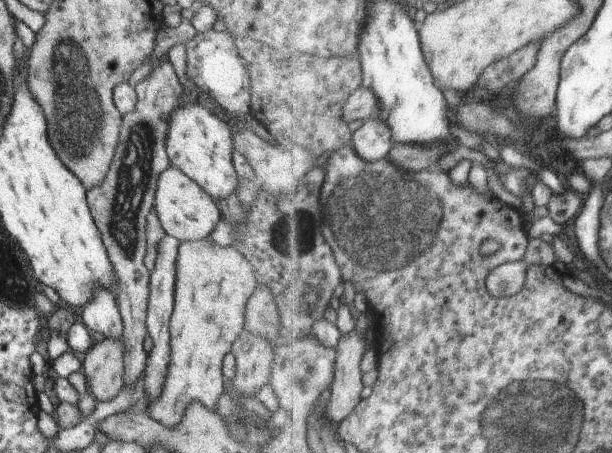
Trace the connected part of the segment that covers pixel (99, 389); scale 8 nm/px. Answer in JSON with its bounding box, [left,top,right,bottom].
[80,337,123,400]

